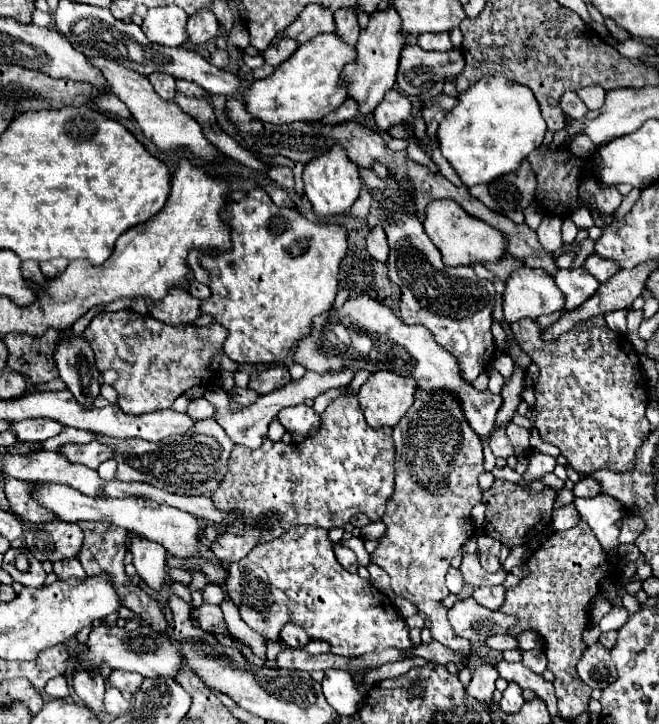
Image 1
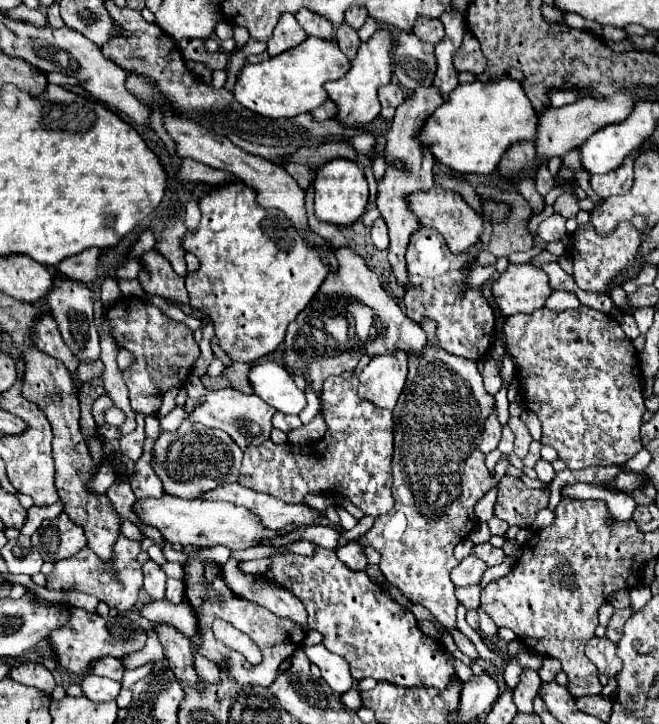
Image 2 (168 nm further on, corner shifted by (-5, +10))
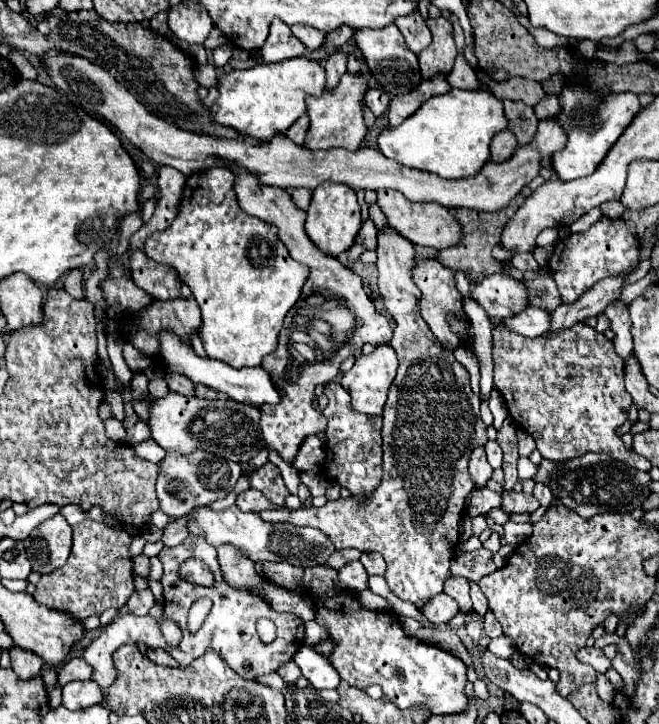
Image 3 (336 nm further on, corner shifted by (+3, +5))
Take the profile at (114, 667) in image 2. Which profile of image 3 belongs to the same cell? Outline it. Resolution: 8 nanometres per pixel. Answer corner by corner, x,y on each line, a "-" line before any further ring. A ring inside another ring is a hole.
74,657
74,659
68,659
62,665
62,669
58,673
58,679
56,679
56,685
62,687
62,685
66,685
70,681
76,681
76,679
90,679
90,675
92,675
90,665
82,657

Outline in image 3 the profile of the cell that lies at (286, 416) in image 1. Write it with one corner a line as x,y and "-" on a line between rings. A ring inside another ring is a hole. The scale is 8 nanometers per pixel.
160,331
158,339
160,339
160,359
162,359
164,367
166,367
166,371
180,373
180,375
188,377
192,383
208,385
210,389
226,393
230,399
234,399
238,403
252,405
252,407
262,407
264,403
274,403
274,405
280,403
280,395
278,395
276,387
272,385
270,375
262,367
236,369
236,367
230,367
228,363
216,361
216,359
198,357
194,353
194,349
188,343
184,343
174,331

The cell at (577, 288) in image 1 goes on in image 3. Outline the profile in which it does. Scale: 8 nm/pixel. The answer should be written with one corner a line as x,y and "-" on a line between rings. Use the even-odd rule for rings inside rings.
526,307
518,315
514,315
510,319
500,319
494,325
504,325
506,329
526,335
526,337
540,337
550,327
550,313
540,307

